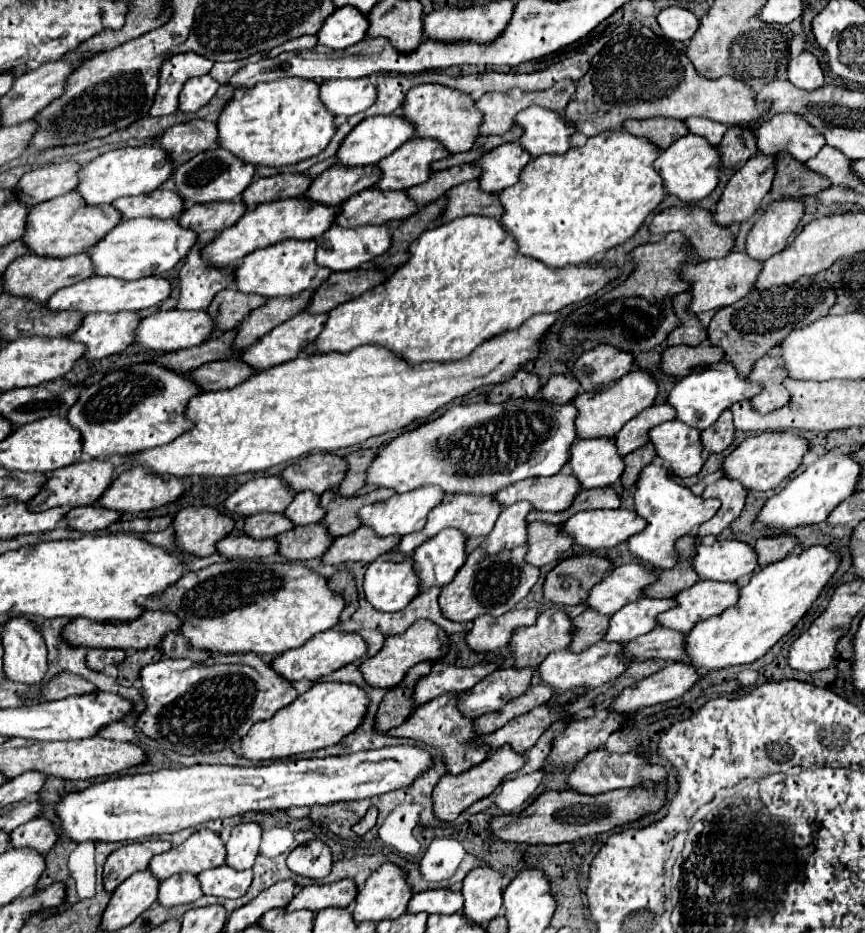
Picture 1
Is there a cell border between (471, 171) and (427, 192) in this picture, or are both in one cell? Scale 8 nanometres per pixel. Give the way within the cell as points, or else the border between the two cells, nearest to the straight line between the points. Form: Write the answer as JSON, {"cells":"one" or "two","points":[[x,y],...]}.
{"cells":"one","points":[[448,182]]}

